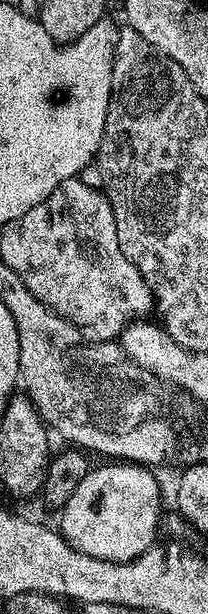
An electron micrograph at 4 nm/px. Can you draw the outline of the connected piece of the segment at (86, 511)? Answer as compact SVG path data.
M115 461L110 466L95 465L86 475L84 480L80 480L80 484L76 487L76 492L72 492L72 500L68 500L68 504L62 507L60 517L62 517L62 526L60 525L60 533L72 548L76 548L80 552L84 552L84 556L96 556L96 560L108 560L109 562L131 562L133 558L139 558L145 550L155 545L158 534L158 517L162 514L162 490L158 487L158 482L154 479L155 471L153 469L123 462Z

